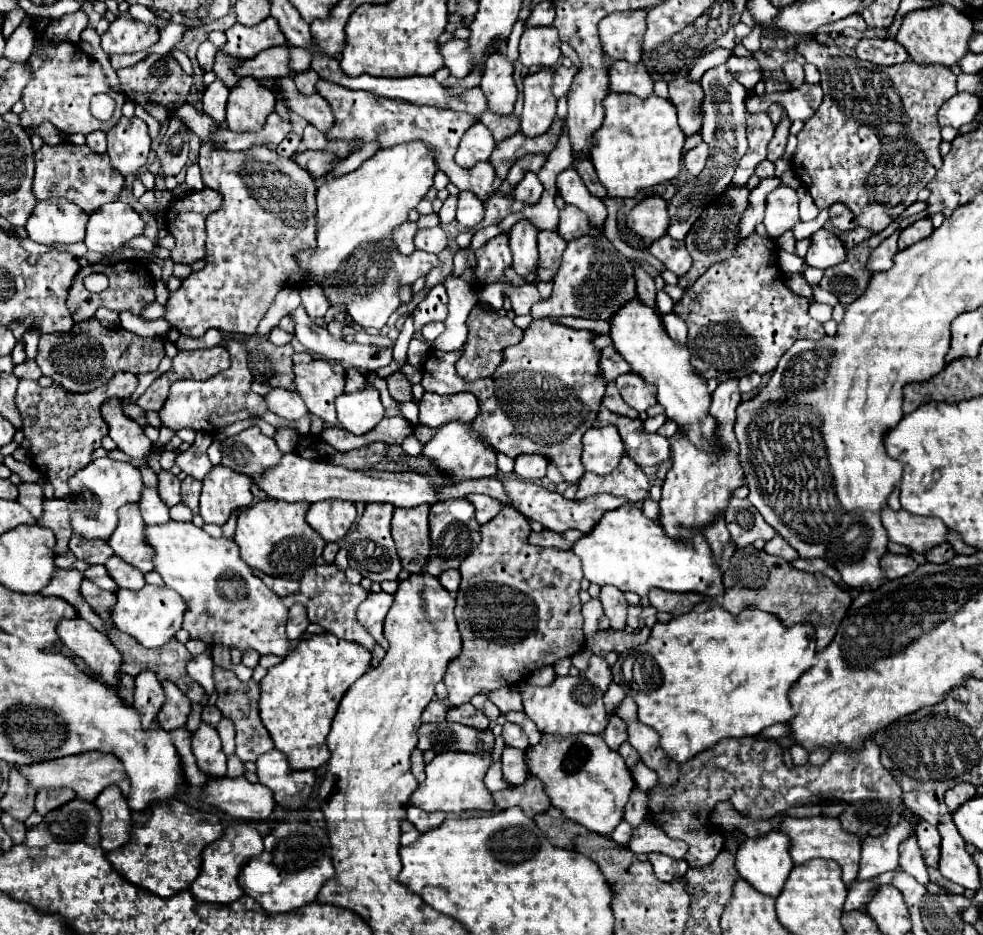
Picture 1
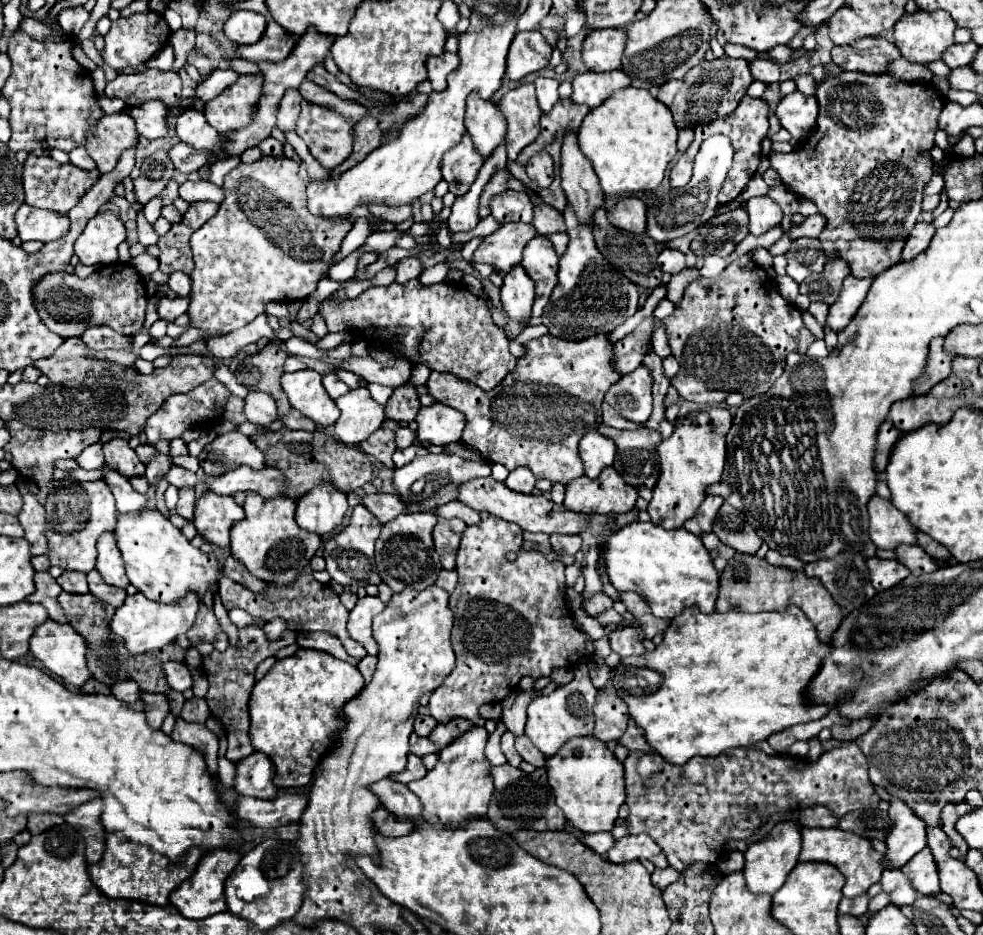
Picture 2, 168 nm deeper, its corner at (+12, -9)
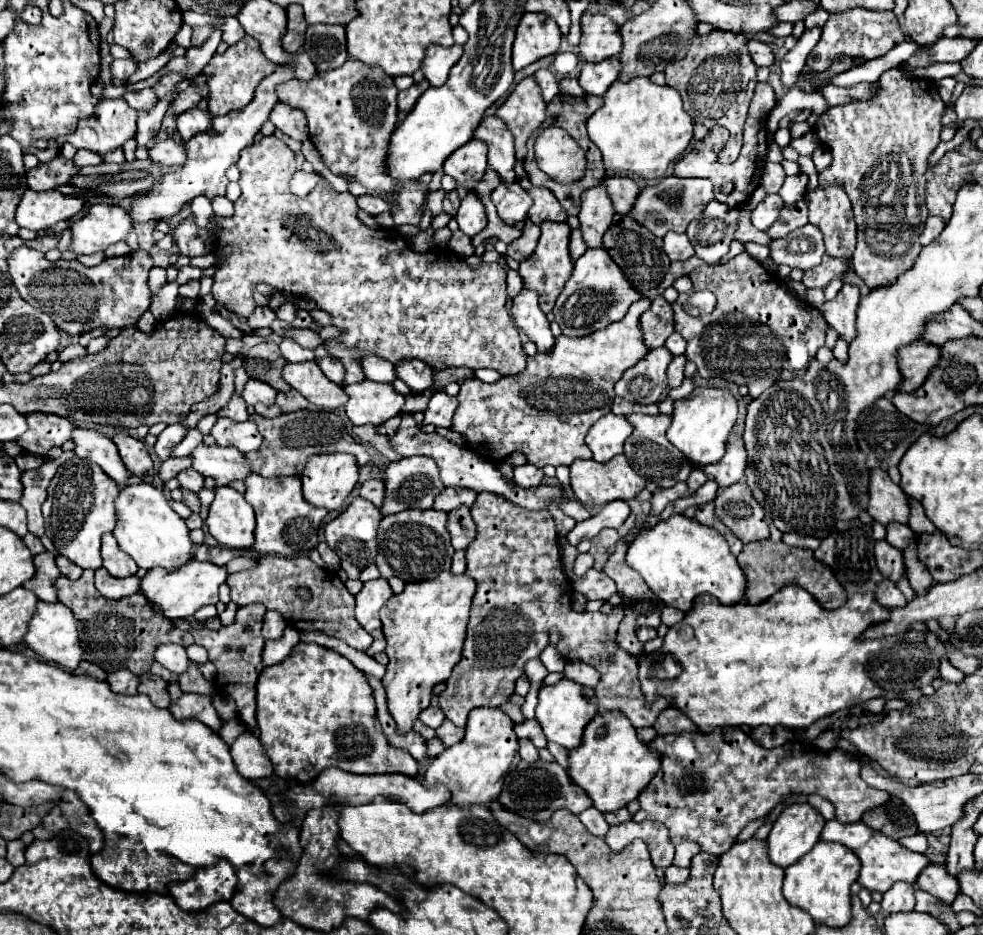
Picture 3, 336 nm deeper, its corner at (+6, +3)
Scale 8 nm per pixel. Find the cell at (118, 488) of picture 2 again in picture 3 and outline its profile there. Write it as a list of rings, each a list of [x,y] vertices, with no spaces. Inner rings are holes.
[[[74,428],[72,442],[74,442],[76,456],[96,462],[114,482],[124,484],[126,478],[130,476],[130,472],[126,470],[126,466],[120,460],[120,454],[118,454],[114,442],[108,436],[100,434],[98,430]]]

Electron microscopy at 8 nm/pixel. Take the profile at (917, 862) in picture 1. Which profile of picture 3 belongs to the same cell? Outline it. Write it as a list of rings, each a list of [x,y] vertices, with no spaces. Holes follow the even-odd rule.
[[[896,882],[882,898],[882,910],[888,914],[894,912],[912,912],[914,910],[914,886],[906,882]]]

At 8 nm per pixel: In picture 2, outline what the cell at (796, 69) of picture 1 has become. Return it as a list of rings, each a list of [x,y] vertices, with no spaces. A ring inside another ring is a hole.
[[[756,58],[754,62],[750,62],[750,72],[752,72],[754,80],[760,80],[764,84],[774,84],[780,80],[780,68],[772,60]]]

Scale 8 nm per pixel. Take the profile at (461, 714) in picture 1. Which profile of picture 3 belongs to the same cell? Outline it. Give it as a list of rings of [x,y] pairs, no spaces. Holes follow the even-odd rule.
[[[444,720],[444,724],[442,724],[440,728],[436,728],[436,736],[442,740],[444,748],[450,748],[450,746],[454,746],[456,742],[462,740],[464,728],[458,728],[458,726],[454,726],[450,720]]]

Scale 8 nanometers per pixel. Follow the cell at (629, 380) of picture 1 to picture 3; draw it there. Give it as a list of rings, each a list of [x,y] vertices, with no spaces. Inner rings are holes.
[[[654,348],[644,360],[630,368],[622,380],[616,382],[616,394],[628,402],[656,404],[658,396],[668,388],[666,368],[672,362],[670,350]]]

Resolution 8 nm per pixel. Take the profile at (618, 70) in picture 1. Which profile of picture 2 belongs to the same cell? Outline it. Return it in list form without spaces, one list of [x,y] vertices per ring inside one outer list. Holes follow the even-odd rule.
[[[622,70],[614,72],[586,72],[578,74],[572,82],[574,92],[570,96],[576,104],[586,104],[590,108],[600,106],[610,94],[616,90],[624,90],[630,86],[630,78]]]

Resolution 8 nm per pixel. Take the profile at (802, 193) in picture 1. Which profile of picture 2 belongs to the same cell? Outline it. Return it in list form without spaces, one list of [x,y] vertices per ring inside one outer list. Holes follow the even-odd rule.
[[[778,184],[778,186],[774,186],[774,188],[770,188],[768,190],[768,196],[772,196],[778,204],[780,204],[780,208],[784,210],[784,214],[792,214],[792,200],[796,198],[784,184]]]

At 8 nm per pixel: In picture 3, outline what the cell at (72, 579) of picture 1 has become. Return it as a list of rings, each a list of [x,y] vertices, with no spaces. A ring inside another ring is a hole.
[[[44,550],[42,554],[36,554],[34,566],[36,566],[36,574],[24,584],[24,588],[32,590],[36,598],[42,602],[56,602],[58,598],[56,598],[54,582],[60,576],[60,572],[54,564],[54,554],[50,554],[48,550]]]

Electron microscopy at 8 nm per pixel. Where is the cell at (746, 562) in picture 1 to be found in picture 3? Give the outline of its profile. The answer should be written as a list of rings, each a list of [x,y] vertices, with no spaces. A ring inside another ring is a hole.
[[[760,540],[754,544],[744,544],[744,548],[738,556],[738,564],[748,578],[746,598],[750,604],[760,604],[760,602],[768,600],[772,594],[776,594],[786,584],[802,586],[828,610],[840,608],[846,602],[846,590],[834,578],[834,572],[826,564],[814,560],[814,554],[806,548],[792,548],[792,546],[786,546],[784,542]]]

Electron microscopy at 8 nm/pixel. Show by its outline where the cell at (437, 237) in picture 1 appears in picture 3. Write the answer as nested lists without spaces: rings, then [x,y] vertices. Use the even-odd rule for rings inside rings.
[[[348,58],[340,68],[316,72],[310,80],[294,78],[278,86],[278,100],[288,106],[298,106],[306,114],[310,140],[320,152],[326,168],[336,176],[356,178],[368,190],[384,192],[396,226],[418,226],[420,208],[430,190],[416,180],[394,182],[394,178],[386,174],[386,150],[398,126],[396,94],[398,88],[394,86],[394,78],[386,76],[378,66],[366,66],[354,58]]]

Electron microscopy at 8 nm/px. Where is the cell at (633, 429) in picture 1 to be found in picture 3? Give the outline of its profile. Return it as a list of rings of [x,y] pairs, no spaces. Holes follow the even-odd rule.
[[[632,414],[628,420],[634,424],[634,434],[624,444],[624,454],[634,470],[648,480],[658,484],[660,488],[672,488],[678,482],[686,482],[690,472],[694,470],[694,464],[666,438],[666,430],[672,422],[670,416],[658,414],[658,416],[646,416],[646,414]]]

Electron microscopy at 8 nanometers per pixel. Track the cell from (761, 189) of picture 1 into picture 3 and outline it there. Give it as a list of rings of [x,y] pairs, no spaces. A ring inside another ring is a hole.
[[[708,202],[702,218],[688,226],[688,238],[696,250],[696,256],[708,264],[718,264],[728,254],[730,242],[736,232],[738,210],[728,208],[722,202]]]

